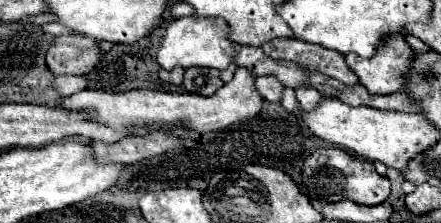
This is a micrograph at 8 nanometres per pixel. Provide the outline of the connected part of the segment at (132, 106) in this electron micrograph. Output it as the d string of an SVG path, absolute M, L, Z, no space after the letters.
M238 67L234 73L234 79L226 83L222 89L218 89L212 97L200 97L190 93L168 93L168 91L150 91L150 89L138 89L128 93L104 93L104 91L92 91L84 89L76 95L66 97L60 107L62 109L76 109L76 111L92 111L92 117L98 117L100 121L108 123L112 129L128 131L128 135L144 135L144 125L150 123L180 123L186 125L190 131L206 133L206 131L220 131L232 123L256 117L262 111L262 95L254 87L256 75L246 69Z

